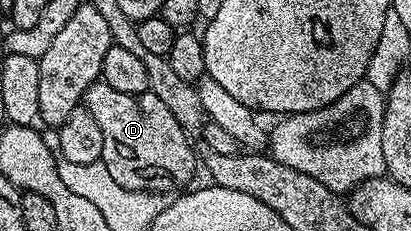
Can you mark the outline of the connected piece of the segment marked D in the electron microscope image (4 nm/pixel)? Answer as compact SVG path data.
M102 80L87 90L87 111L97 120L103 137L101 161L109 168L109 176L130 190L152 190L154 194L170 195L192 185L191 177L197 170L197 154L187 134L173 120L169 108L152 94L129 96L109 88Z

